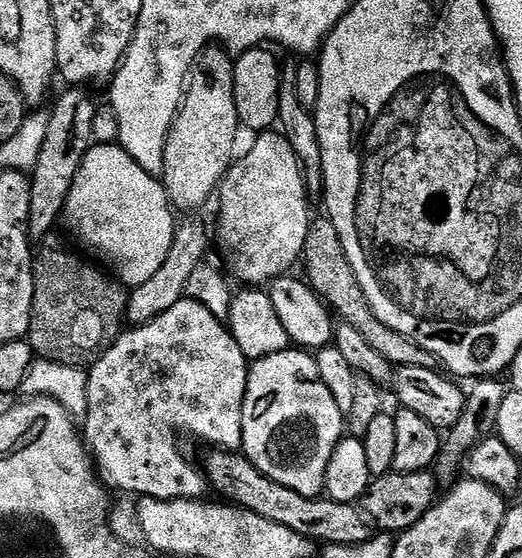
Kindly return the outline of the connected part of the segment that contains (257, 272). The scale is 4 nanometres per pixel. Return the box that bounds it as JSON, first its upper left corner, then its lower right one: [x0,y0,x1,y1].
[161,49,313,285]

